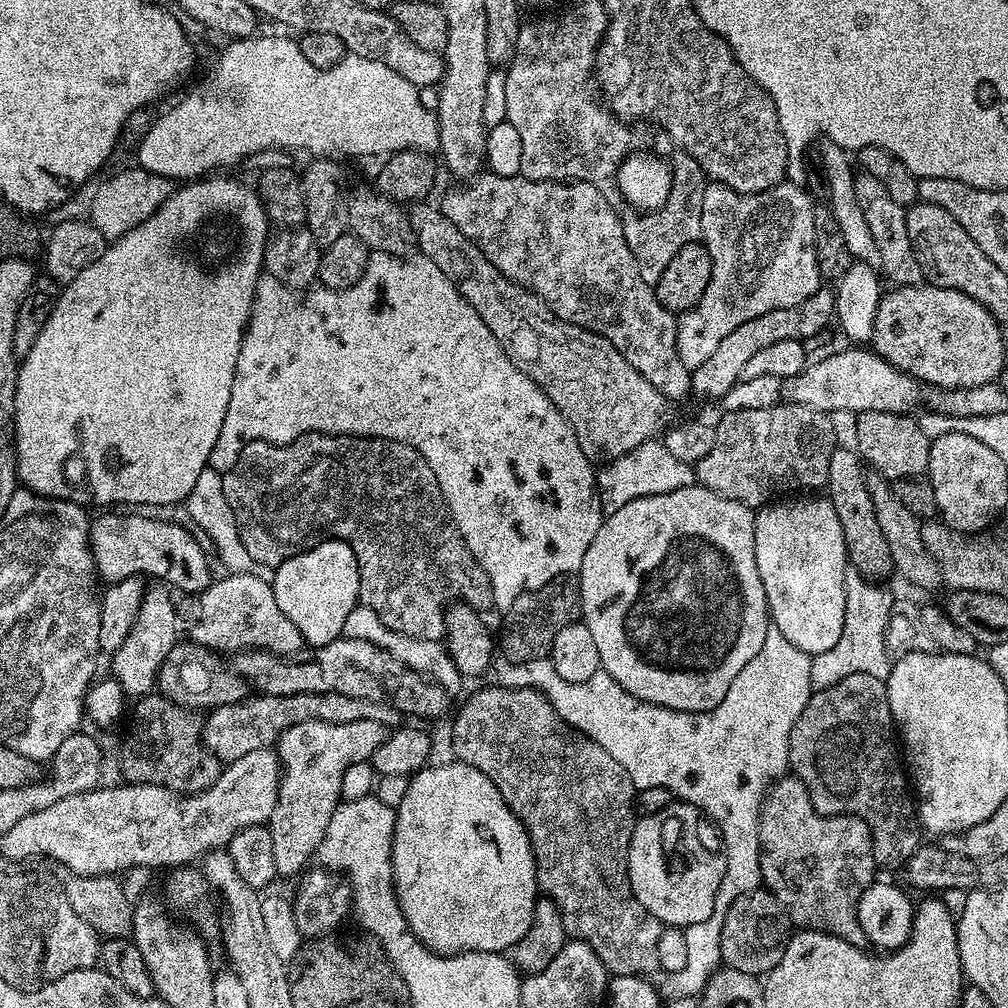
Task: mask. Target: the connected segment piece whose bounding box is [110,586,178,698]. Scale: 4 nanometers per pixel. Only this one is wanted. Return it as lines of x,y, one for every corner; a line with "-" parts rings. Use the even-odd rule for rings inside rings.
156,586
147,589
144,604
138,610
138,618
126,634
126,642
111,653
111,679
120,684
121,690
129,697
139,698
149,695
157,687
156,675
160,672
162,662
166,662
166,654
178,643
176,636
176,608
172,605
173,593
167,587

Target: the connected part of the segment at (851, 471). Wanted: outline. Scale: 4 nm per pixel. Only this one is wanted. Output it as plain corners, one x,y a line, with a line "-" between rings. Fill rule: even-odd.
838,446
830,454
826,496
838,514
838,522
842,522
842,538
846,538
849,565
869,578
884,578
880,576
893,575
894,572
890,546
886,546
882,526
878,526
878,514
874,514
874,502
870,502
866,465
861,460
859,452
848,448

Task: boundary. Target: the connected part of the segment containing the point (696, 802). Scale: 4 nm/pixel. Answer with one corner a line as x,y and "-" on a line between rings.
770,626
766,630
766,642
762,642
762,650
758,650
758,654
754,654
754,658
750,658
750,662
742,666
738,678
730,682
726,698
722,698
722,702
718,702
718,706
714,706
714,710
709,712
679,712
639,700
618,682
614,682
614,678
610,678
610,674
603,670
586,678
586,682
568,683
558,676
550,658
513,664
510,668
512,674
504,675
501,680
506,688
535,688
543,693
565,725
571,729
577,728
574,729
577,733
602,746
602,750
606,750
606,754
610,754
610,758
614,758
614,762
621,764
626,774
630,774
637,789
662,786
670,790
677,801
701,808
719,828
720,839
724,842
726,874
722,874
722,886
718,886
718,898
714,898
714,910
710,918
684,929
690,955
684,969
669,972
663,977
662,992
668,1000
687,996
696,998
704,991
706,982
722,964
722,922
730,906
738,898
742,898
742,894
761,887
760,808
764,805
769,788
789,771
790,730
794,730
798,714
806,710
806,702
814,691
810,682
811,665
812,657
807,652
798,650
794,642
783,636
782,630

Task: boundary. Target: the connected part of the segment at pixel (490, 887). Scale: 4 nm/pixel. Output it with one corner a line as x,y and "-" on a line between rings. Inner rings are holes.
459,762
433,763
425,766
407,781
408,789
404,792
400,804
395,805
396,821
394,822
394,838
392,839
392,884
396,888
398,906
406,918
413,934
432,952
441,956
456,956
460,952
499,952
507,953
530,930
532,911
538,899
536,886
536,859
532,853
532,843
523,822
506,806
498,786
482,774
482,770
474,770
474,766
466,766

